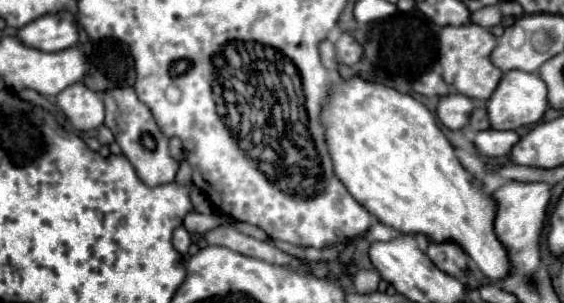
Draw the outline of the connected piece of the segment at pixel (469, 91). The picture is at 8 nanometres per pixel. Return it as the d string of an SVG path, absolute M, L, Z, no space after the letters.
M470 23L460 27L454 25L442 27L442 31L438 33L438 51L440 51L442 77L450 85L450 89L466 97L486 101L494 93L502 77L502 71L494 67L490 61L490 53L494 47L496 47L496 37L488 29L482 29L480 25Z

